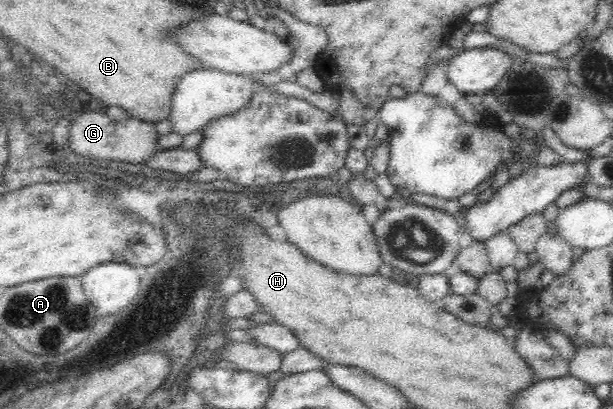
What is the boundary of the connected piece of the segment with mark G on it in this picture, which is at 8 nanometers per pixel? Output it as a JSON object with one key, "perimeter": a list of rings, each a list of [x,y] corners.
{"perimeter":[[[85,109],[73,117],[66,143],[70,147],[70,152],[92,158],[93,164],[100,159],[138,164],[148,160],[152,154],[156,153],[156,150],[160,149],[156,147],[158,138],[159,135],[156,134],[151,122],[136,117],[116,122],[111,120],[106,113]]]}

